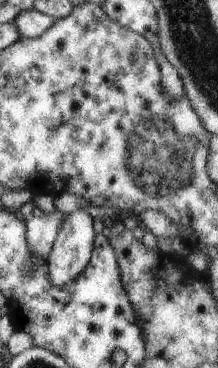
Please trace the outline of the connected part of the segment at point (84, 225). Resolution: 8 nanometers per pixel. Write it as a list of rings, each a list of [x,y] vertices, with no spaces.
[[[77,209],[65,215],[47,258],[47,275],[54,287],[66,287],[90,262],[96,232],[94,219]]]

